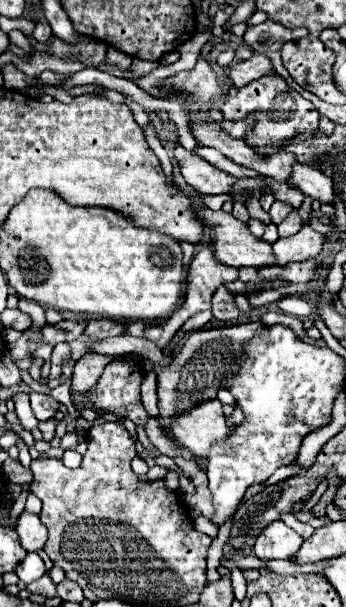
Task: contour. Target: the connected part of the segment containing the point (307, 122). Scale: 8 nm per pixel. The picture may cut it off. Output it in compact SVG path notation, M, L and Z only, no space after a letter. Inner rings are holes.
M278 74L264 76L241 88L231 85L225 96L221 112L224 119L231 121L241 120L250 113L254 114L256 124L252 129L247 130L244 142L250 148L254 148L256 154L260 156L276 154L278 144L282 144L282 140L292 140L294 136L302 132L316 132L318 120L320 120L320 114L316 112L314 104L304 100L298 92L290 90Z

